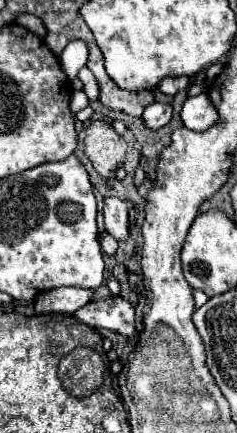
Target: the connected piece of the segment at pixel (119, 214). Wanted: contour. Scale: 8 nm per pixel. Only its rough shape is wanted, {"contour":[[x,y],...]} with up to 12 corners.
{"contour":[[104,197],[106,231],[128,237],[128,209],[118,197]]}

